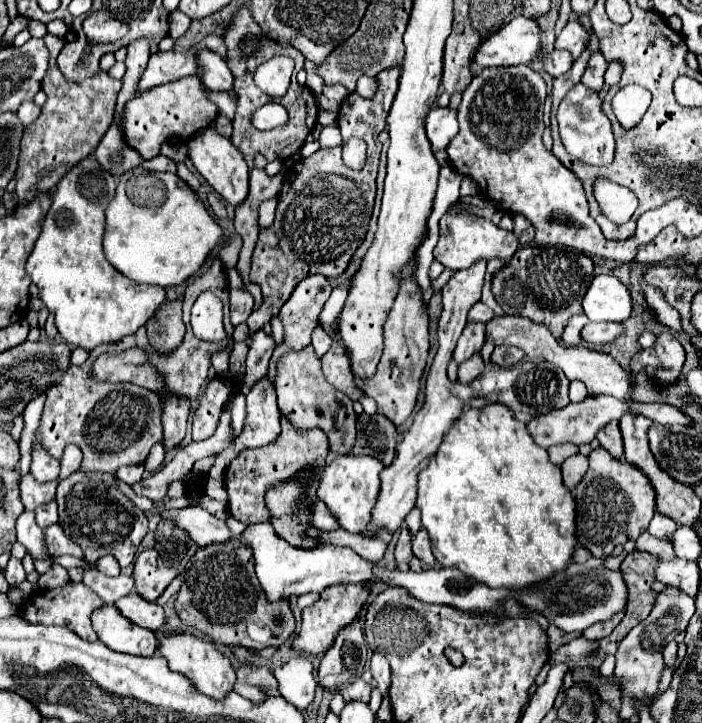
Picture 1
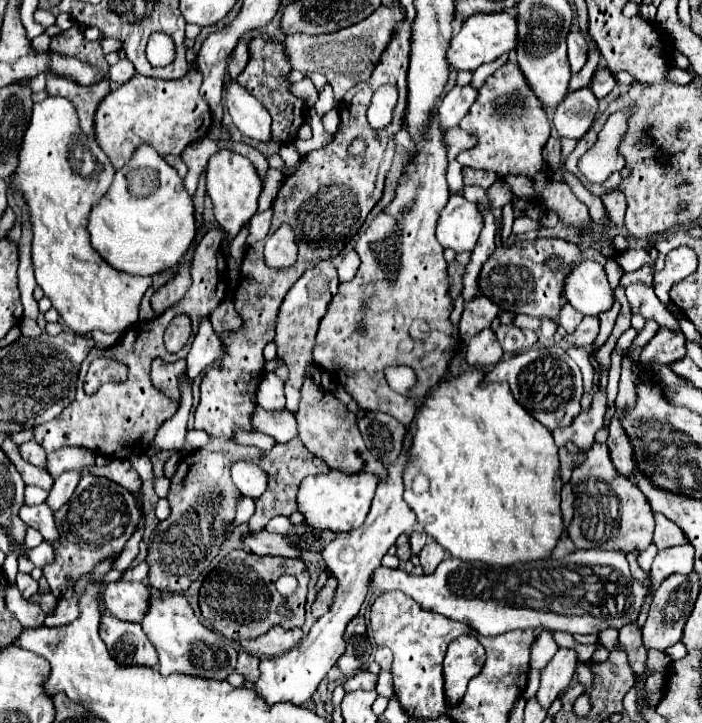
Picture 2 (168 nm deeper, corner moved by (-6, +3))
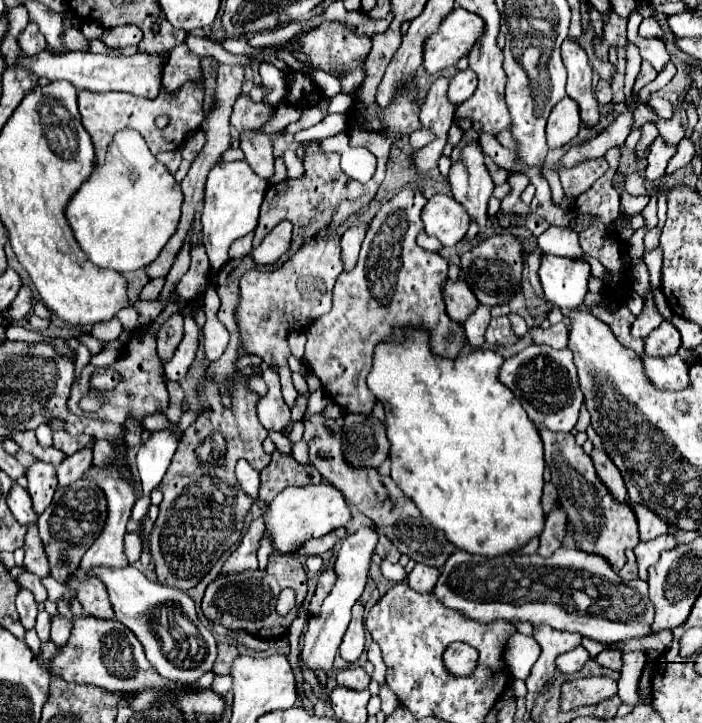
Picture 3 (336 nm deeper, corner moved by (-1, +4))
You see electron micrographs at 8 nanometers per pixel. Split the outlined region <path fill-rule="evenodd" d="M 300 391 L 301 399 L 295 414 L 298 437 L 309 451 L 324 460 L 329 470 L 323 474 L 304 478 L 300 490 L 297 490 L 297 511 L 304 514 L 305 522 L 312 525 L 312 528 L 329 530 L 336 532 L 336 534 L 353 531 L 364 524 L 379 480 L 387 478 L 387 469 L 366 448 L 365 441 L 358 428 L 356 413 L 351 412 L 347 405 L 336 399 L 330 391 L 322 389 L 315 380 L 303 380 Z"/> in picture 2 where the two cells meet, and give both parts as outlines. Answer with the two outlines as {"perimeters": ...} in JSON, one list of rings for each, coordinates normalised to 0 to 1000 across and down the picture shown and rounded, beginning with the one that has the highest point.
{"perimeters":[[[[434,524],[427,537],[429,552],[420,573],[423,599],[427,610],[440,624],[462,636],[467,647],[481,649],[489,654],[526,653],[538,664],[551,661],[551,649],[537,636],[513,600],[509,586],[509,573],[496,566],[470,541],[459,538],[449,526]]],[[[469,647],[464,654],[433,661],[423,678],[423,707],[444,730],[479,739],[503,734],[519,725],[538,669],[537,658],[526,653],[489,654]]]]}

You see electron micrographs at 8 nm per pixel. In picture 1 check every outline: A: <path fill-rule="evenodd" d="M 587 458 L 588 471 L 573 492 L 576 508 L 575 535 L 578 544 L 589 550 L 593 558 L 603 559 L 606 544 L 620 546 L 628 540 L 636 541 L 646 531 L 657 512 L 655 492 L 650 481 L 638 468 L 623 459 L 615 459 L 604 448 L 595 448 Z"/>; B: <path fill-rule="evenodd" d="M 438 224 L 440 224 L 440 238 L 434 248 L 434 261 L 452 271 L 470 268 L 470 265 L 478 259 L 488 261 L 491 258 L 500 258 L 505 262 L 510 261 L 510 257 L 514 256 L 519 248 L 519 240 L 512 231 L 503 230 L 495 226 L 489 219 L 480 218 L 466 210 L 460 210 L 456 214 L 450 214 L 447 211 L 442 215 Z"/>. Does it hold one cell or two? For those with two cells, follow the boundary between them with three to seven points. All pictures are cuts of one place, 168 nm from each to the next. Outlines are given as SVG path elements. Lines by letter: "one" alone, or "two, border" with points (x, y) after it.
A: one
B: one

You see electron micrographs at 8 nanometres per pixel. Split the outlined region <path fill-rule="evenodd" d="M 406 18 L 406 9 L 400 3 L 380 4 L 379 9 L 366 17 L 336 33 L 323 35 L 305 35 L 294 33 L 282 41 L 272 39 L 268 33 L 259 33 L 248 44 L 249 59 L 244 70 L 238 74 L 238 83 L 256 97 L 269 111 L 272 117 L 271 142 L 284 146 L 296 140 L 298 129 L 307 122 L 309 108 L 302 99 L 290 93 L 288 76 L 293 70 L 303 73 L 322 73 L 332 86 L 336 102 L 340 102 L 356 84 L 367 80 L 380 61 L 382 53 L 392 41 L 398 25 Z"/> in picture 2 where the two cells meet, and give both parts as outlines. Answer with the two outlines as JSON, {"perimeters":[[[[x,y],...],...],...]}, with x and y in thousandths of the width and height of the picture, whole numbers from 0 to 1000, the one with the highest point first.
{"perimeters":[[[[570,4],[541,6],[540,12],[530,21],[521,24],[479,46],[460,48],[434,48],[430,46],[412,47],[403,55],[406,59],[406,75],[412,80],[416,95],[432,101],[459,101],[467,111],[466,116],[473,119],[479,141],[484,141],[507,116],[523,111],[541,84],[544,73],[558,57],[567,35],[578,25],[578,12]]],[[[369,46],[353,61],[355,82],[348,97],[339,102],[339,115],[365,134],[387,162],[386,196],[405,202],[422,194],[425,178],[437,169],[440,149],[430,137],[413,129],[410,105],[417,98],[406,75],[406,59],[387,54],[382,46]]]]}

